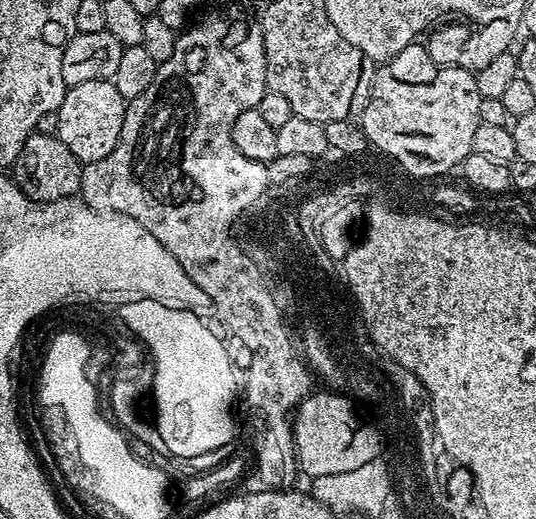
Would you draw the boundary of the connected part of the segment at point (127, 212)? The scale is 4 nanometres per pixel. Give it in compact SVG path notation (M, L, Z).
M234 22L231 24L231 26L196 26L192 30L187 29L185 33L181 35L178 39L178 49L175 50L174 54L172 57L170 57L168 60L164 60L161 62L159 65L158 71L156 72L156 76L152 80L152 84L148 84L148 92L144 92L144 96L140 96L139 98L131 98L129 99L128 105L126 107L126 115L124 116L124 128L120 132L120 140L116 144L116 148L112 148L112 152L108 152L108 156L104 156L104 160L96 160L95 162L88 162L85 163L81 167L82 170L82 191L80 191L80 197L82 201L86 202L91 206L92 209L94 210L111 210L112 212L116 214L121 214L122 217L125 219L130 219L130 220L137 220L137 222L143 222L145 223L145 226L149 226L150 230L154 231L154 234L158 236L158 238L161 238L162 242L165 242L166 246L169 246L170 250L174 252L174 256L176 256L176 260L180 264L180 268L184 268L184 272L188 272L188 276L192 279L192 281L195 281L198 283L198 286L205 287L205 290L207 293L211 294L211 298L214 298L214 302L220 306L220 308L224 308L224 314L228 312L228 310L232 311L232 314L234 317L228 322L230 324L234 324L234 330L236 332L246 332L246 338L250 338L256 346L256 352L260 352L260 350L264 350L264 354L262 356L256 356L256 358L262 358L262 360L268 360L268 390L250 390L250 399L248 402L252 402L256 408L260 406L260 412L266 412L266 416L268 416L268 426L262 422L264 420L264 416L252 416L250 418L250 422L248 424L247 431L249 432L255 432L262 441L259 443L259 454L262 456L262 461L260 461L259 464L262 465L262 468L260 470L260 475L263 479L266 479L270 482L269 485L274 488L286 488L291 485L290 482L293 480L294 477L299 477L300 471L298 469L298 458L294 454L294 428L289 427L286 424L286 411L287 410L297 410L298 405L305 400L305 398L308 397L309 394L312 393L312 386L310 386L310 376L312 377L312 370L309 365L304 361L303 355L300 353L299 347L296 345L295 339L294 342L292 339L290 339L290 330L288 327L286 327L286 324L288 324L287 319L285 317L282 317L281 314L277 313L277 310L274 310L274 303L270 300L270 297L268 294L266 294L266 288L263 286L263 282L259 281L259 275L258 275L258 270L254 269L254 266L251 266L250 262L247 261L246 258L243 258L239 255L239 251L235 249L235 245L230 244L228 242L228 236L225 234L225 226L222 224L222 219L225 215L225 210L227 207L243 207L244 205L247 204L247 202L254 202L257 197L263 197L267 192L265 191L266 189L269 188L269 186L272 186L272 179L270 177L270 168L269 165L265 162L257 162L256 160L248 160L248 156L244 156L240 152L240 148L236 148L236 144L232 144L232 124L236 120L236 116L240 116L240 112L248 112L249 110L253 110L258 107L260 104L260 100L264 97L264 95L267 92L267 85L266 85L266 57L264 56L264 36L262 35L262 27L261 25L255 24L254 26L250 22Z

